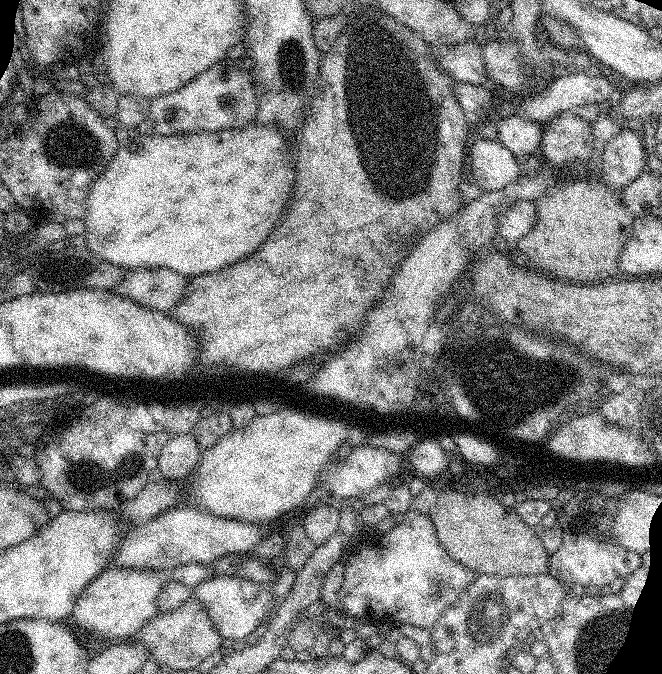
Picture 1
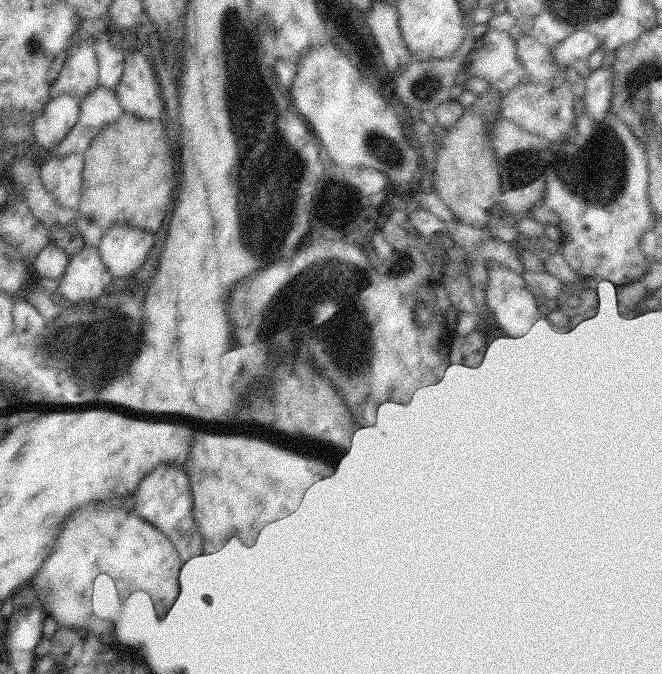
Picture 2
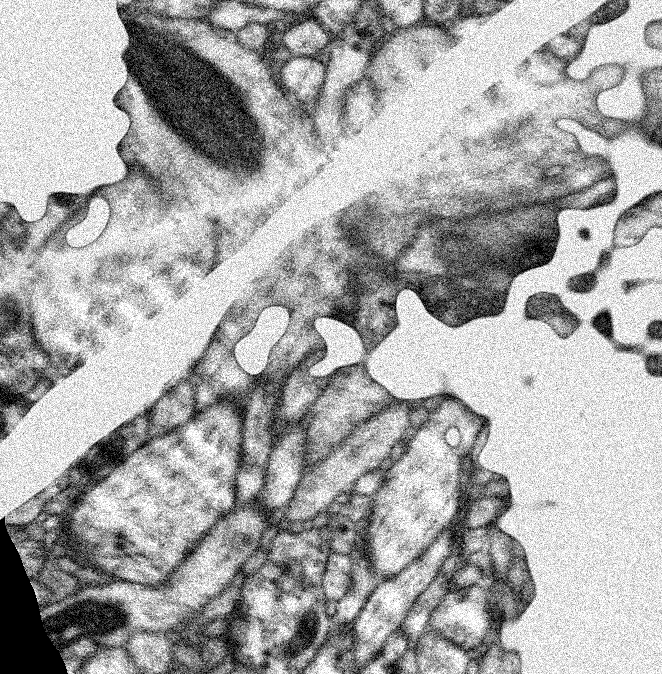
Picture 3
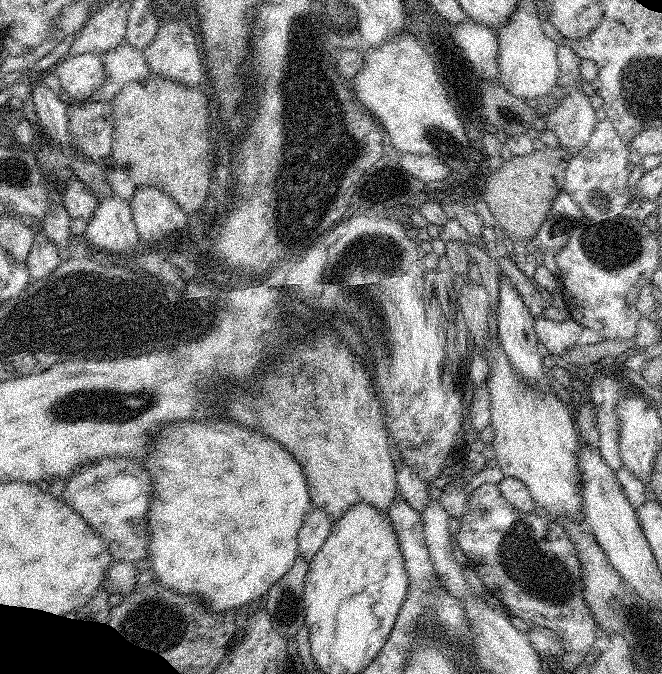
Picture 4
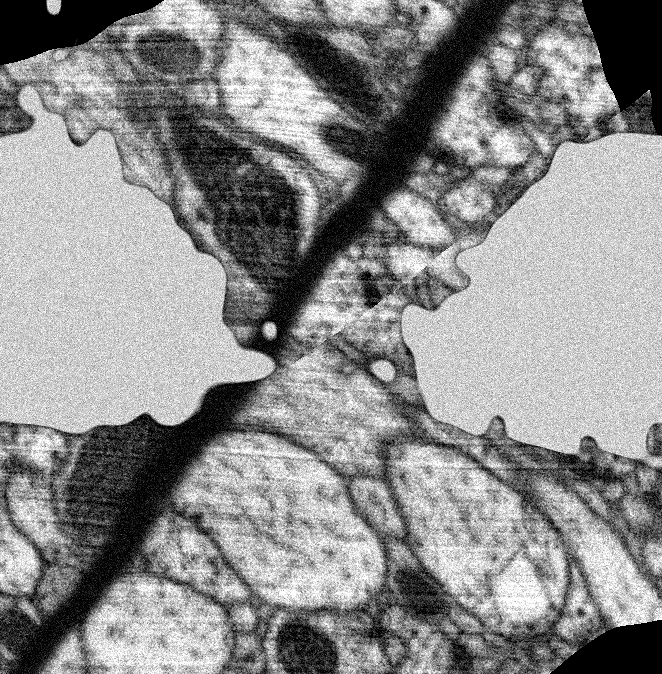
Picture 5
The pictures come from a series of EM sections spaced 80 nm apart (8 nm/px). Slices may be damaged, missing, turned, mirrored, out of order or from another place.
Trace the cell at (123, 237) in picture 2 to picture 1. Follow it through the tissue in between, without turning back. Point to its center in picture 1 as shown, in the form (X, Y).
(512, 227)

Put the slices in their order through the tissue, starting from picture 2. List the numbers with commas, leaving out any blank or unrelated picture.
2, 4, 5, 1, 3

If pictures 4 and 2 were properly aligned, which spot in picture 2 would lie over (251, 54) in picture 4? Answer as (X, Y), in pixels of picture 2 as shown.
(198, 70)

